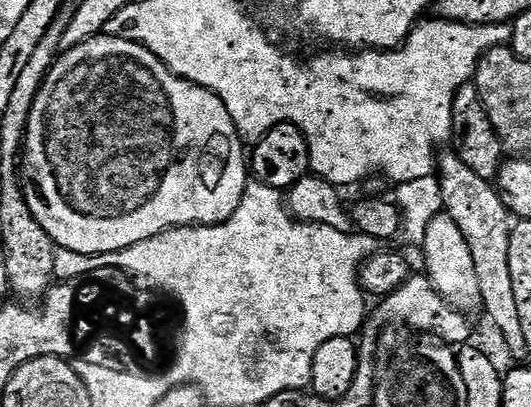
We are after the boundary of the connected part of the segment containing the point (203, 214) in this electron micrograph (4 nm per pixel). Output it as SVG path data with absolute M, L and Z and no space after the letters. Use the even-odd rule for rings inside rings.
M125 37L90 38L84 44L71 46L58 58L49 72L49 81L58 82L50 95L42 92L31 108L30 120L26 126L24 153L20 159L20 177L22 191L26 197L32 216L48 232L55 247L70 250L73 254L115 254L118 250L132 244L140 244L165 230L177 230L181 226L215 226L227 222L241 204L248 181L248 158L242 155L243 139L238 136L238 129L228 116L228 108L211 90L177 78L165 68L158 68L153 74L138 58L130 55L131 43Z

